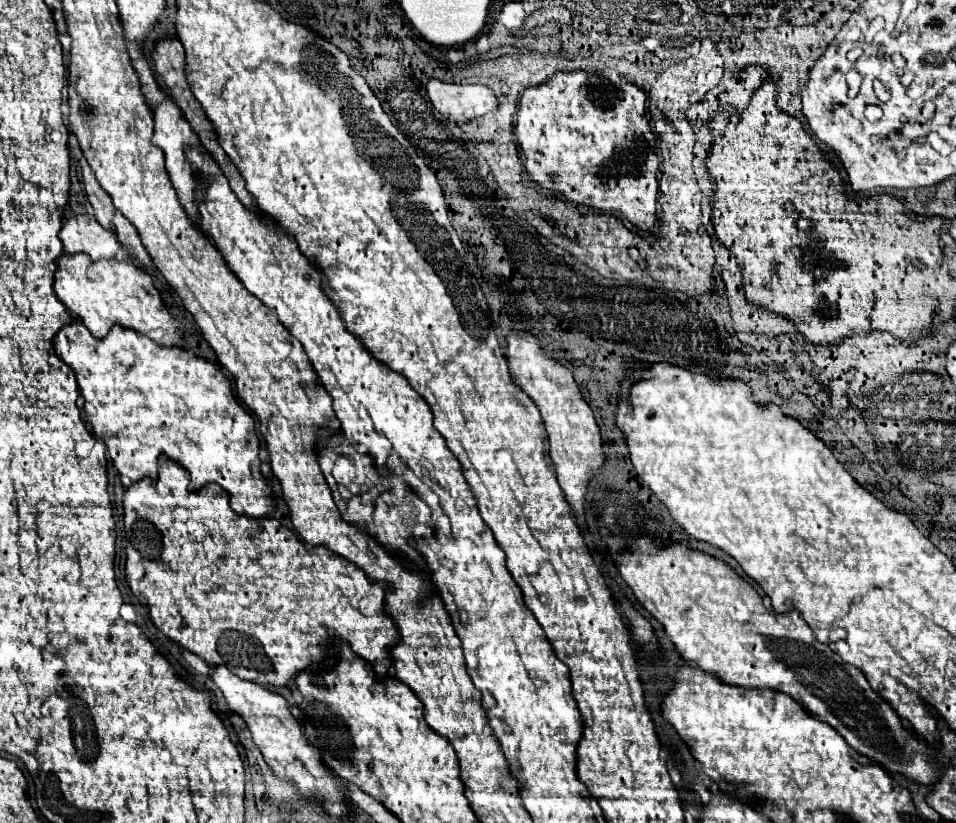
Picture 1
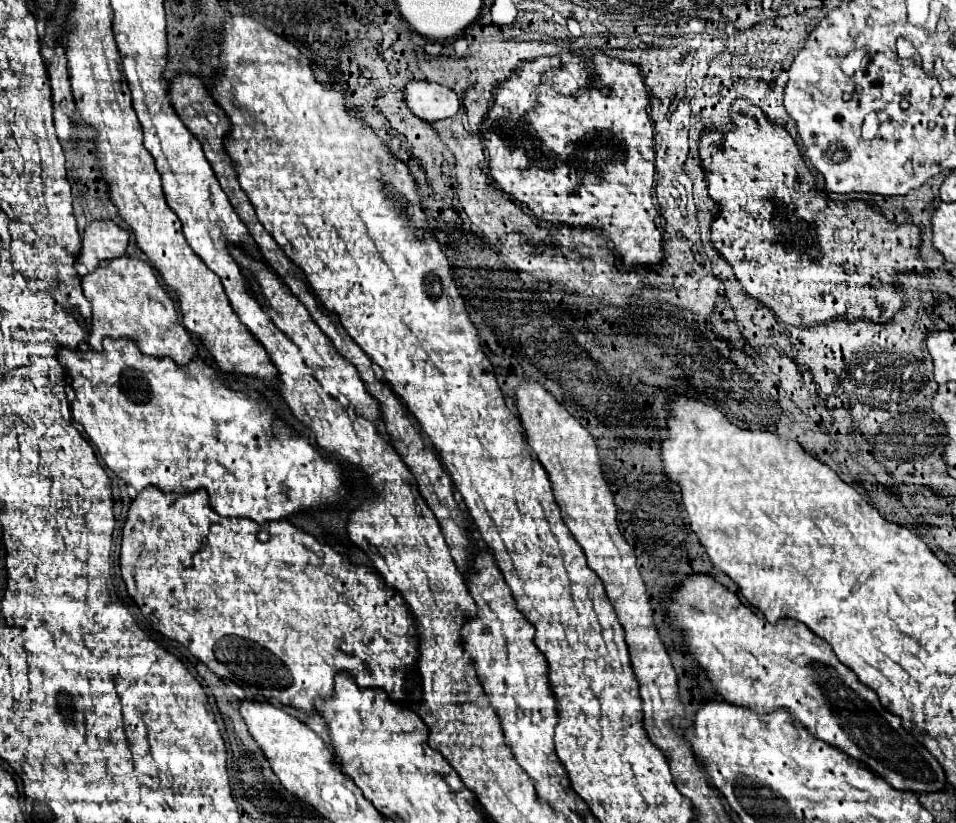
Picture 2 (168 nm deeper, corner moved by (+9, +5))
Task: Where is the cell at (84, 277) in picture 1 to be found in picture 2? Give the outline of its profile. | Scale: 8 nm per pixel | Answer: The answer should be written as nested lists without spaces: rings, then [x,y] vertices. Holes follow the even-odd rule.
[[[118,257],[102,261],[96,271],[82,277],[82,289],[92,305],[92,323],[88,343],[92,349],[102,349],[104,337],[130,337],[146,355],[166,355],[178,365],[186,365],[196,357],[192,335],[180,325],[178,313],[170,295],[158,283],[154,269],[140,259]]]

